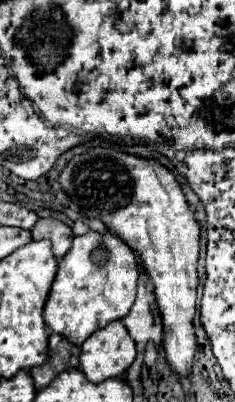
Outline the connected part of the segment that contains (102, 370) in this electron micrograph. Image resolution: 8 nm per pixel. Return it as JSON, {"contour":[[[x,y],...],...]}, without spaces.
{"contour":[[[120,320],[94,332],[80,346],[80,368],[90,382],[120,376],[136,358],[136,346]]]}

